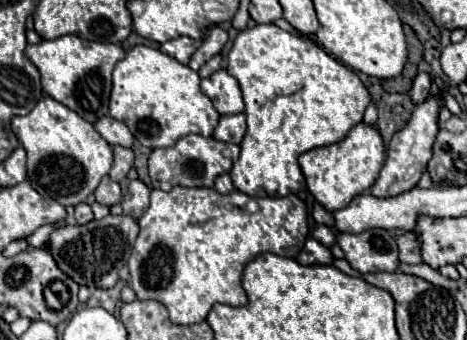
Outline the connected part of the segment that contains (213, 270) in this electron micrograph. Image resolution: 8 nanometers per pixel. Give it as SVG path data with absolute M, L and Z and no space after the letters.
M176 186L168 192L152 190L150 206L138 220L140 234L128 260L130 286L138 300L156 300L164 304L174 324L202 322L216 302L228 306L244 306L244 302L248 302L242 288L244 266L264 252L296 258L308 238L306 206L298 196L290 194L284 198L254 198L254 202L260 210L250 214L242 206L234 204L232 196L224 196L212 188Z

